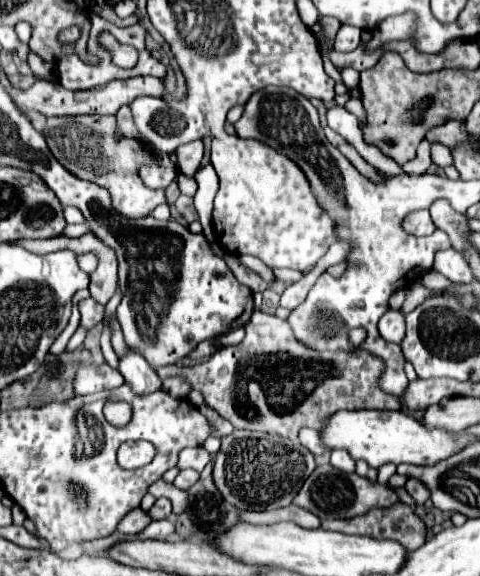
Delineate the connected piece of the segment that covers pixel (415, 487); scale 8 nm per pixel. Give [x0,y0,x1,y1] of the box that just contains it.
[404,478,430,506]

